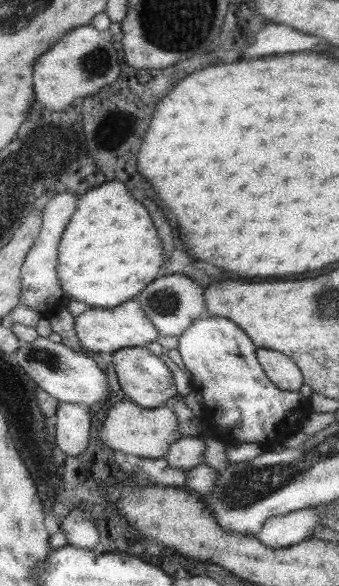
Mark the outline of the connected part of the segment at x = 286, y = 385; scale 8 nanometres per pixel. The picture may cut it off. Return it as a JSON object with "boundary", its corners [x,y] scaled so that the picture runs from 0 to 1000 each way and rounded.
{"boundary":[[[758,594],[755,609],[814,660],[850,669],[900,666],[891,635],[861,611],[785,594]]]}

